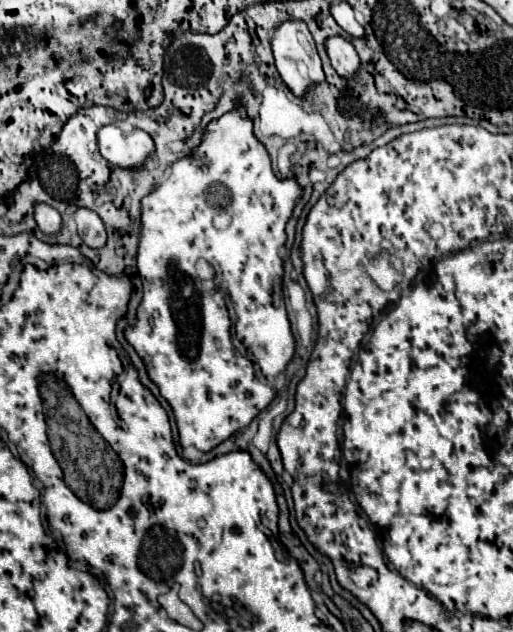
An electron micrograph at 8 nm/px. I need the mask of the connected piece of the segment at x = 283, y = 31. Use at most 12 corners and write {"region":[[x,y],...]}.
{"region":[[302,20],[272,30],[282,80],[296,96],[324,80]]}

